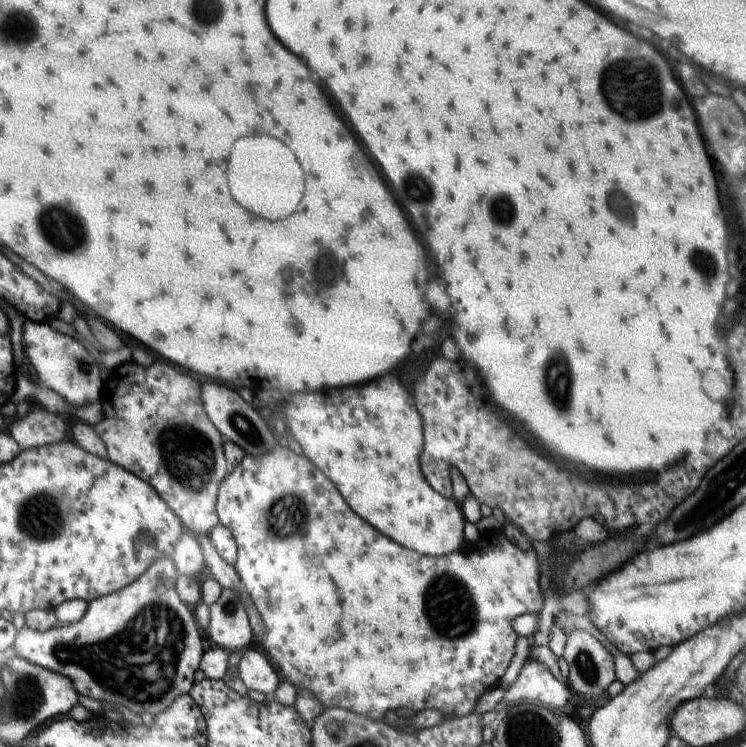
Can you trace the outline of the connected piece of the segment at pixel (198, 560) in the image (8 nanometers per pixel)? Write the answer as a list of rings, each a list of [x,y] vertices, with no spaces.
[[[186,531],[180,534],[174,552],[172,552],[171,561],[176,566],[179,574],[190,576],[196,579],[196,576],[202,572],[205,566],[202,548],[194,536],[190,536]]]

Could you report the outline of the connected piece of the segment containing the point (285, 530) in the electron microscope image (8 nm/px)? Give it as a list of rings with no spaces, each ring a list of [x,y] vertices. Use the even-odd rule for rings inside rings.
[[[277,444],[269,452],[252,456],[245,453],[242,462],[232,469],[218,486],[216,496],[216,514],[219,524],[229,528],[237,544],[237,559],[234,570],[243,582],[254,606],[258,609],[264,624],[264,640],[260,642],[270,656],[272,662],[278,664],[280,672],[287,682],[295,686],[296,690],[312,692],[314,698],[324,707],[340,706],[368,716],[372,720],[381,720],[386,710],[396,708],[410,708],[414,712],[422,712],[426,708],[442,711],[445,717],[454,717],[457,714],[475,712],[480,696],[496,686],[510,666],[514,656],[514,646],[518,634],[512,628],[512,620],[525,614],[538,613],[543,608],[543,596],[540,592],[540,560],[536,552],[523,552],[508,540],[504,532],[489,532],[490,546],[488,550],[480,550],[472,545],[466,552],[454,551],[446,556],[422,556],[413,550],[406,550],[401,544],[392,542],[390,538],[382,536],[370,524],[366,524],[350,506],[344,502],[340,492],[334,484],[316,468],[313,462],[304,455],[294,453],[288,447]],[[304,550],[314,550],[312,558],[304,556]],[[398,612],[404,614],[406,630],[402,638],[398,636]]]

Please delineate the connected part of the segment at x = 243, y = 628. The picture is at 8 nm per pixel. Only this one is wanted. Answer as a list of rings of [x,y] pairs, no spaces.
[[[223,588],[218,600],[209,606],[210,626],[204,633],[226,651],[244,651],[252,644],[254,634],[246,608],[232,588]]]

